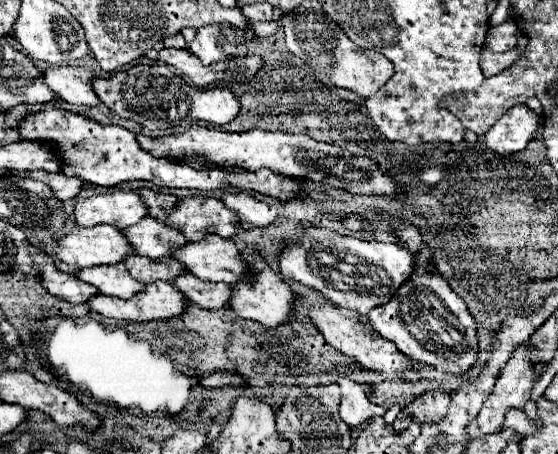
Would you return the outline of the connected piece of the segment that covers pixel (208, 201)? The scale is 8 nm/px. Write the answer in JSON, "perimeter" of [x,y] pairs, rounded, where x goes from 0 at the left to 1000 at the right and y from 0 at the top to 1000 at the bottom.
{"perimeter":[[[378,432],[328,436],[303,476],[299,493],[328,511],[335,529],[360,529],[360,520],[371,515],[410,524],[432,502],[425,467],[410,463],[396,441]]]}

